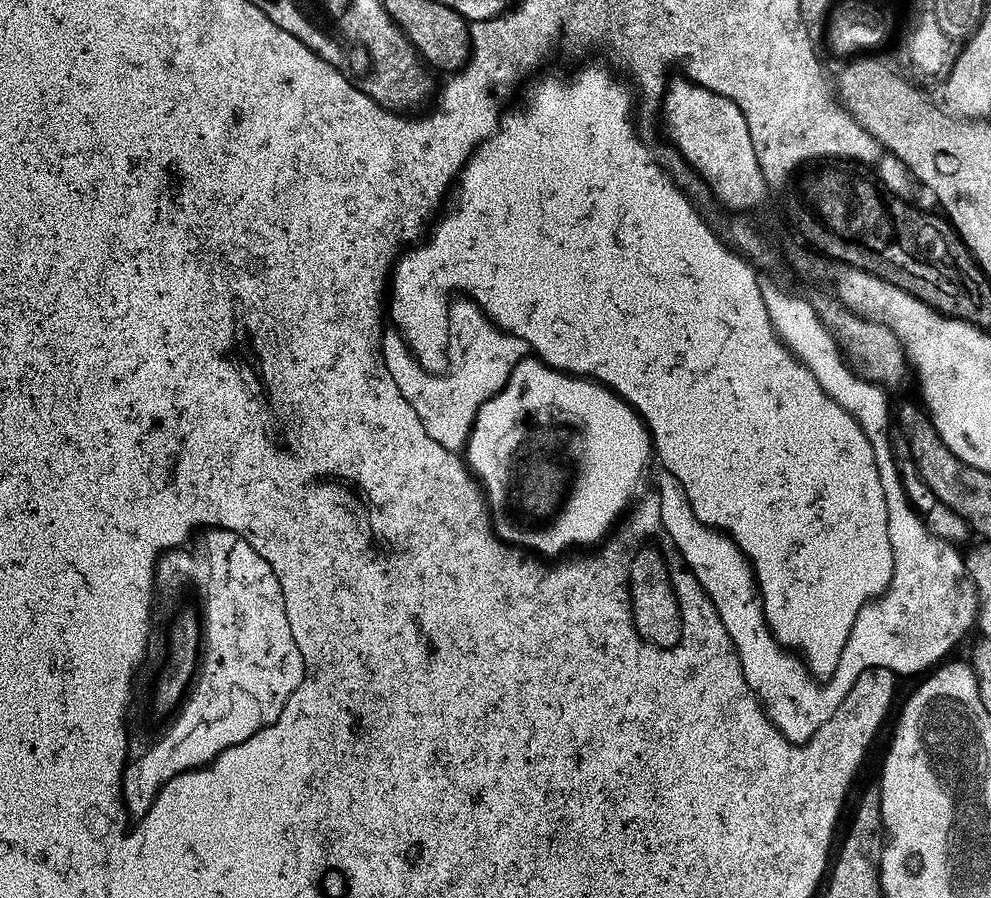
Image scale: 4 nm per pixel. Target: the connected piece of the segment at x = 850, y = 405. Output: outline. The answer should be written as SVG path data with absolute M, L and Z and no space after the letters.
M765 272L756 273L756 290L762 294L764 313L771 322L775 337L804 366L805 371L811 372L821 393L831 403L842 406L857 420L859 431L866 434L872 445L881 483L884 485L884 480L890 478L888 482L892 488L892 480L900 481L900 478L896 452L892 450L888 430L889 424L892 424L892 406L890 408L887 396L880 387L860 378L846 364L835 336L825 326L815 306L806 297L790 292L782 284L781 279L776 276Z

